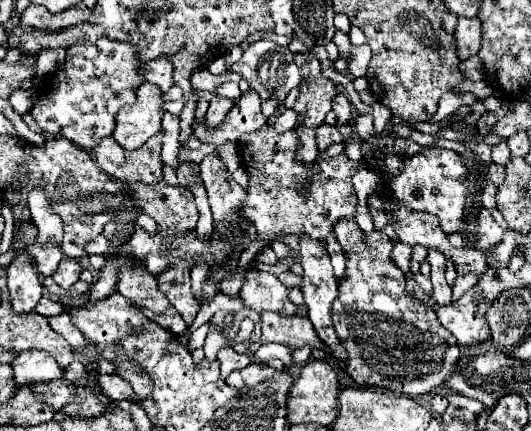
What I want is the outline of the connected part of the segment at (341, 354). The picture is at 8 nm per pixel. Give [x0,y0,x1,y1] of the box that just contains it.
[299,235,347,361]

